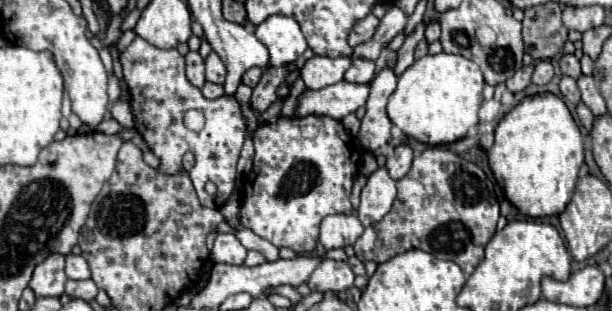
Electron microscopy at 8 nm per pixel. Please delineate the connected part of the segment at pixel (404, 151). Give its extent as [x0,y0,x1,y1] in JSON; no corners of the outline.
[387,144,413,180]

